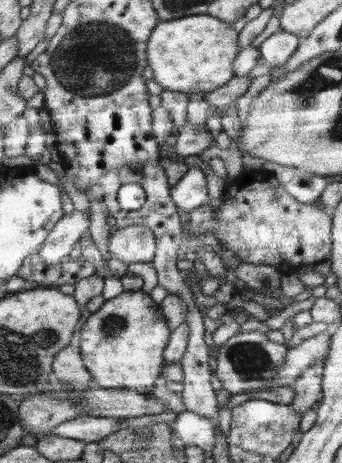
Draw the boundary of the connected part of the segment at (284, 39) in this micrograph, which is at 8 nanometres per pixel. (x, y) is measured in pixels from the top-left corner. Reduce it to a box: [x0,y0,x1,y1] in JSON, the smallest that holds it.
[258,30,301,67]

